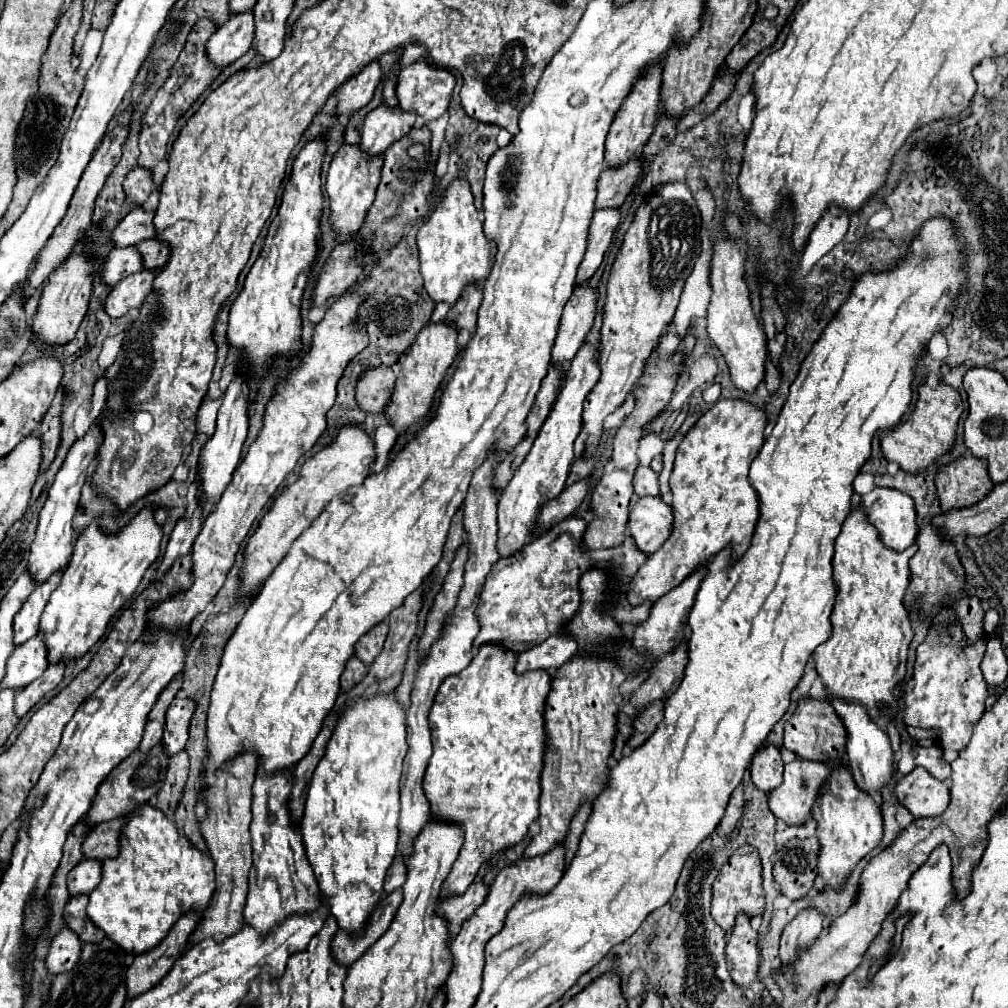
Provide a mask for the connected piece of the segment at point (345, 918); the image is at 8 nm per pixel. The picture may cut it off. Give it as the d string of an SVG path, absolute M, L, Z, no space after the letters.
M377 695L359 699L353 707L343 711L339 723L327 743L325 759L319 761L311 787L307 793L305 813L301 819L303 845L307 859L315 871L319 889L323 891L331 915L339 927L351 935L363 935L371 911L379 905L383 895L383 879L397 853L397 823L399 823L399 779L401 765L407 755L407 725L405 711L397 705L393 695Z

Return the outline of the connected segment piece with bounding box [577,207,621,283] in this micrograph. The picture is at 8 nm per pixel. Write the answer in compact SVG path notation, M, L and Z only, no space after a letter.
M605 207L597 209L591 221L591 235L589 235L589 245L585 259L579 265L579 275L577 283L585 283L593 277L593 273L599 269L605 251L611 245L613 233L621 223L621 207Z

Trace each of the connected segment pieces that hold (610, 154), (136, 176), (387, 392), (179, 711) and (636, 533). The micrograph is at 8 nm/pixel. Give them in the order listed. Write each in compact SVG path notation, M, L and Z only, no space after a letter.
M661 65L651 67L651 71L647 71L647 75L639 79L639 83L635 83L635 91L631 91L631 95L625 99L623 107L619 109L619 115L615 117L615 123L605 141L605 159L611 169L621 167L629 159L633 159L637 149L641 149L651 137L655 113L659 109L659 87L661 87Z
M135 167L127 179L125 179L125 191L127 191L127 199L135 201L135 203L145 203L147 197L157 191L157 183L153 179L153 173L145 167Z
M371 367L367 369L359 381L357 381L357 403L359 407L369 413L381 413L387 405L387 401L393 395L393 387L395 387L395 373L391 367Z
M179 697L173 699L173 703L167 711L165 731L163 731L163 739L161 739L161 747L167 757L173 757L185 749L187 729L189 729L193 711L195 711L195 703L191 699L179 699Z
M661 497L637 499L637 505L629 513L629 535L637 547L645 553L653 553L663 547L673 531L673 509Z

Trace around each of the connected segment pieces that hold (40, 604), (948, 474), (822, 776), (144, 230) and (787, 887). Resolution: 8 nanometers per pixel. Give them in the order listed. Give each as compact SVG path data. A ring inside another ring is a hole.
M55 571L51 575L51 579L43 581L31 595L29 599L23 603L23 607L19 609L19 613L15 615L15 643L25 643L27 639L31 639L37 631L39 631L39 619L43 615L43 609L47 605L49 595L55 591L55 587L61 581L63 571Z
M961 457L939 469L935 485L943 511L971 507L993 489L993 481L987 473L987 461L975 457Z
M797 757L795 761L785 765L783 783L779 785L779 789L769 793L769 809L773 811L773 815L777 819L783 819L789 827L805 825L811 819L811 807L817 801L819 789L829 779L829 775L831 775L831 771L827 769L827 765L817 763L817 761L805 761L805 759Z
M133 205L133 209L127 213L127 217L113 231L115 247L137 245L143 239L155 237L157 231L153 227L153 213L155 211L145 211L143 205Z
M791 839L783 849L779 849L775 867L773 867L773 877L781 887L781 893L787 895L789 899L801 899L805 897L813 881L817 877L817 859L815 859L815 849L805 849L807 843ZM789 853L805 853L805 855L789 855Z

